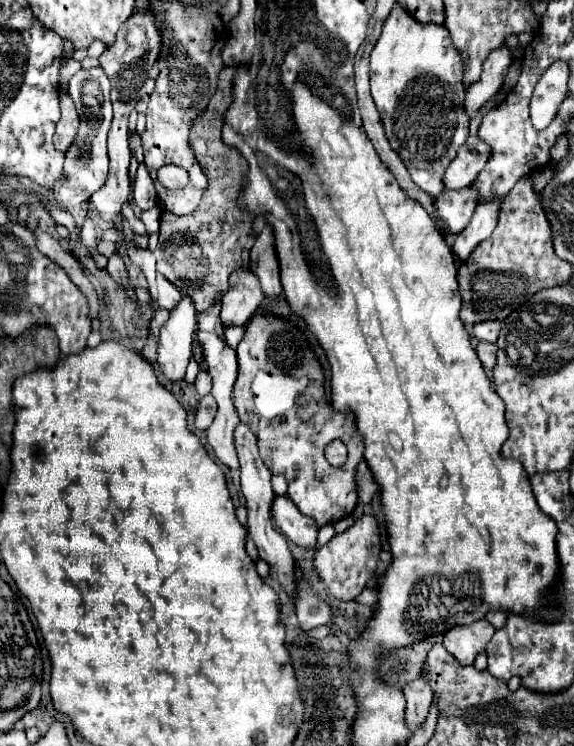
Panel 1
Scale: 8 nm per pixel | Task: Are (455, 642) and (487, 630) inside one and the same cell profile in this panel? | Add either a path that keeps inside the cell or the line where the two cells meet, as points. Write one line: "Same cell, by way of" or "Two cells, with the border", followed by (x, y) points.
Same cell, by way of (473, 640)

